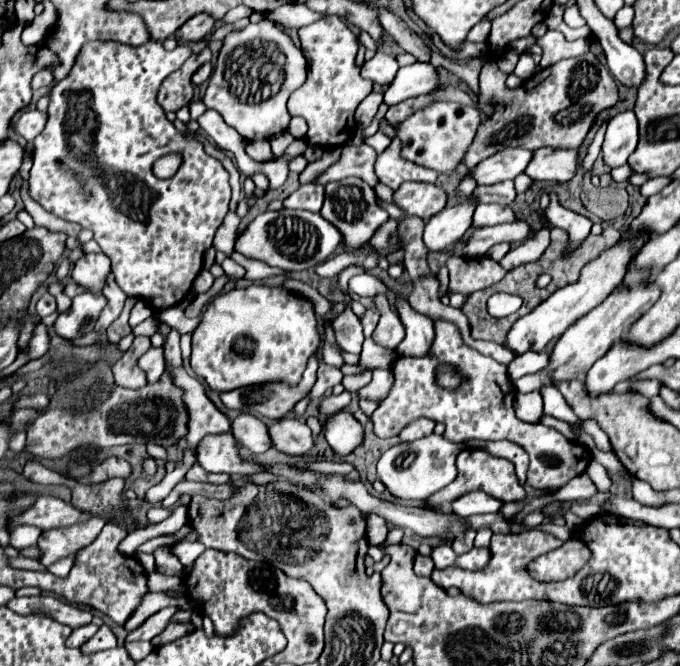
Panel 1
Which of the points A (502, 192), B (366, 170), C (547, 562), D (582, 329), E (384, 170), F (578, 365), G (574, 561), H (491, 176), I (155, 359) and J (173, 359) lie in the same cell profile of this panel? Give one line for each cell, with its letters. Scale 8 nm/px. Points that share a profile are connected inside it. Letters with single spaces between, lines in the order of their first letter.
A
B
C G
D F
E
H
I
J

